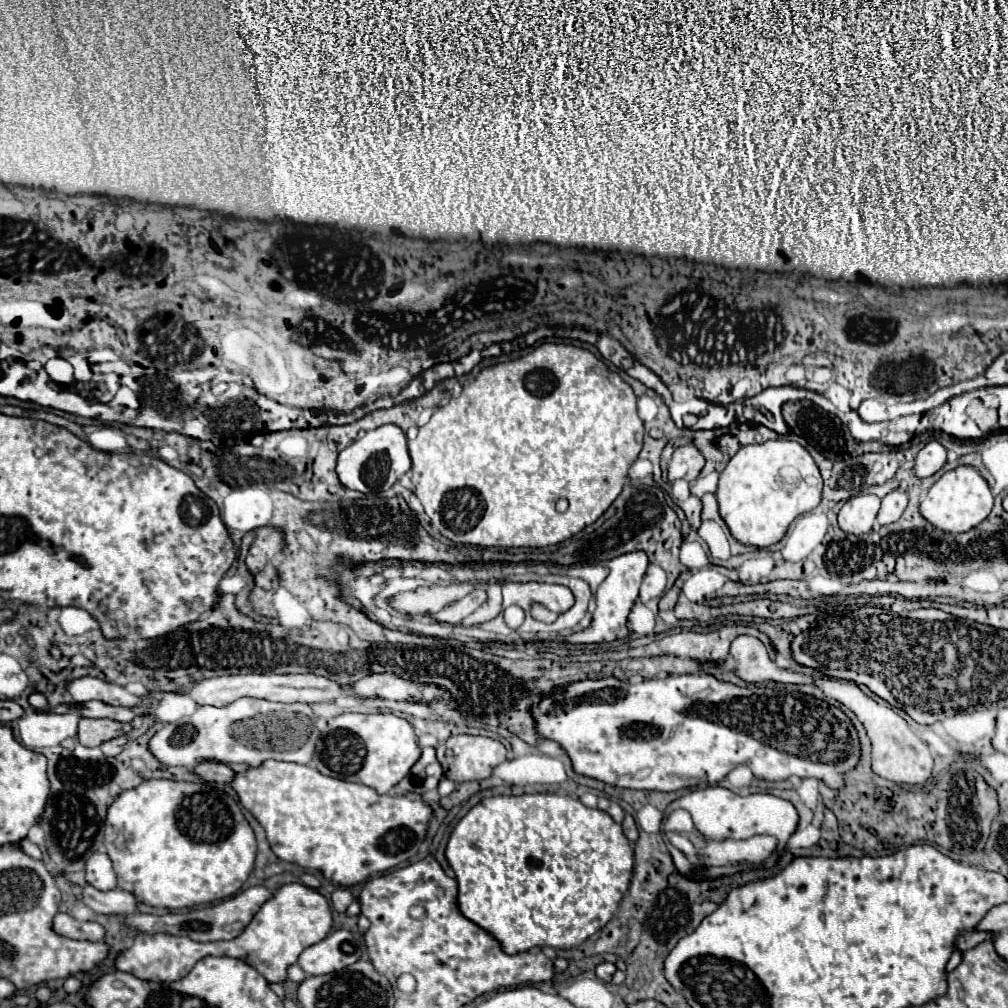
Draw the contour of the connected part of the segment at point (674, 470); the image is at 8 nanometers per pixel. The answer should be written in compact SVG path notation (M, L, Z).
M686 444L686 446L680 446L674 450L672 458L670 458L670 464L668 464L668 480L674 482L674 480L694 480L700 470L704 468L704 456L702 452L694 446L694 444Z

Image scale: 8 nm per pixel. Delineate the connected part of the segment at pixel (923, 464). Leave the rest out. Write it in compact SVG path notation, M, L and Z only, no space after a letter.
M932 440L916 454L914 472L918 478L926 478L936 474L944 464L946 464L946 448L938 440Z

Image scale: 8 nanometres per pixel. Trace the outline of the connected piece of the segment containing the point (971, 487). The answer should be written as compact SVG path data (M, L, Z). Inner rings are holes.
M956 466L948 472L944 472L938 482L924 494L920 502L922 516L936 528L944 532L966 532L978 526L992 510L994 496L990 492L988 482L980 476L980 472L974 466Z

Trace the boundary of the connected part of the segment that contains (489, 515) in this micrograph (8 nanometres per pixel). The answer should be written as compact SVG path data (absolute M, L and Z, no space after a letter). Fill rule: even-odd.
M539 344L529 350L525 355L500 362L494 366L484 368L470 384L462 388L462 394L458 398L452 398L448 404L440 406L428 424L424 424L418 430L418 436L408 442L410 458L412 458L412 484L414 494L422 502L426 514L432 520L432 526L446 538L450 538L456 544L470 544L470 546L484 546L484 548L544 548L552 544L560 544L562 540L574 536L584 526L596 522L608 506L616 500L622 486L628 480L628 468L638 458L638 452L642 450L642 436L644 426L636 412L636 394L630 384L626 384L616 372L612 372L602 360L598 360L590 350L572 346L572 344ZM560 498L568 498L570 506L566 512L556 512L554 506Z

